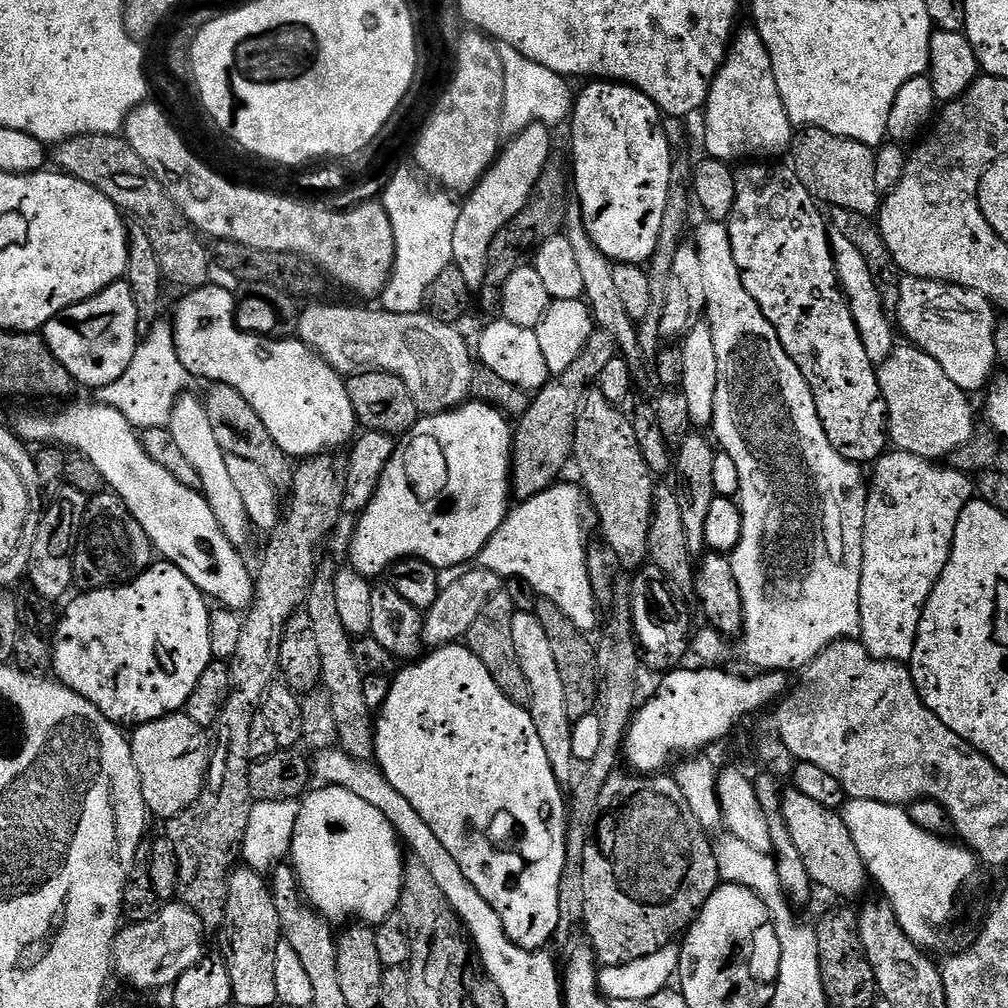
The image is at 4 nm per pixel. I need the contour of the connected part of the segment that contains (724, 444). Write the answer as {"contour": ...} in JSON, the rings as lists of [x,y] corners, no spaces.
{"contour":[[[704,222],[704,225],[696,232],[694,243],[697,248],[699,261],[702,262],[702,279],[705,286],[706,298],[706,322],[710,326],[710,334],[714,336],[714,355],[718,358],[718,388],[714,390],[714,418],[710,425],[711,431],[716,431],[714,435],[715,443],[718,445],[719,451],[730,454],[730,459],[734,462],[734,466],[738,466],[738,505],[741,514],[741,536],[738,538],[737,546],[730,553],[732,561],[732,569],[734,570],[734,582],[738,582],[738,594],[742,598],[742,610],[744,611],[744,627],[742,629],[742,637],[744,641],[740,644],[740,652],[744,655],[744,660],[748,664],[753,664],[756,670],[767,670],[770,672],[783,672],[785,674],[799,673],[807,668],[810,662],[814,662],[814,658],[818,658],[818,654],[822,654],[822,650],[826,650],[836,640],[846,640],[856,638],[860,635],[860,583],[862,582],[862,538],[864,537],[864,523],[866,522],[866,502],[868,501],[868,486],[866,476],[862,473],[861,465],[842,458],[842,454],[838,454],[838,450],[834,450],[834,446],[830,442],[830,438],[826,438],[826,430],[822,426],[822,422],[818,418],[818,410],[814,402],[814,394],[810,390],[810,386],[806,382],[806,378],[802,378],[802,370],[798,370],[798,366],[794,366],[794,362],[786,354],[786,350],[782,346],[782,342],[778,338],[778,334],[774,330],[774,326],[770,326],[770,322],[762,314],[762,310],[758,306],[758,302],[754,302],[754,298],[750,298],[750,294],[746,294],[746,286],[742,286],[742,274],[738,274],[738,262],[734,262],[734,250],[730,246],[730,234],[728,233],[727,223]]]}

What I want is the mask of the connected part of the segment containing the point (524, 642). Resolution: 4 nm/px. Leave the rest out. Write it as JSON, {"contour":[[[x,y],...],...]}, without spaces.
{"contour":[[[517,611],[512,625],[514,626],[514,654],[518,658],[518,666],[522,666],[522,674],[526,674],[526,682],[530,682],[532,695],[530,711],[534,727],[538,729],[538,738],[542,738],[546,758],[550,758],[550,766],[558,782],[566,786],[574,775],[570,746],[574,722],[566,714],[566,693],[562,691],[562,681],[558,675],[558,665],[554,663],[554,654],[550,650],[550,641],[547,640],[546,630],[542,630],[542,622],[538,622],[535,612]]]}

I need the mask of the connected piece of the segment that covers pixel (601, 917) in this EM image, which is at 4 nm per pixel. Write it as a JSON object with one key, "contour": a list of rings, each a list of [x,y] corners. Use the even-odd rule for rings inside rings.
{"contour":[[[613,774],[606,782],[602,794],[598,798],[596,807],[596,821],[592,824],[592,832],[588,835],[586,850],[582,854],[582,890],[584,891],[584,918],[582,928],[588,931],[590,947],[595,954],[597,961],[603,967],[617,968],[630,962],[638,962],[638,958],[646,958],[658,950],[662,950],[666,945],[673,943],[681,934],[687,933],[691,928],[696,913],[699,912],[705,902],[714,894],[714,890],[719,888],[722,881],[718,862],[716,861],[716,850],[713,841],[707,840],[705,829],[690,814],[690,805],[686,798],[682,798],[682,790],[678,790],[678,782],[668,774],[627,774],[620,776]]]}

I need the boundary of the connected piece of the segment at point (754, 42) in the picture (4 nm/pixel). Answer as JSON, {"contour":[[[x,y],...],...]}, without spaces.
{"contour":[[[741,27],[733,35],[728,52],[724,56],[718,74],[712,83],[712,89],[708,95],[708,102],[703,109],[704,116],[704,148],[709,157],[716,160],[733,162],[748,162],[753,158],[780,158],[789,151],[792,146],[794,125],[786,114],[786,106],[778,94],[778,82],[774,82],[774,66],[770,62],[770,54],[762,42],[762,38],[756,33],[755,27]]]}

